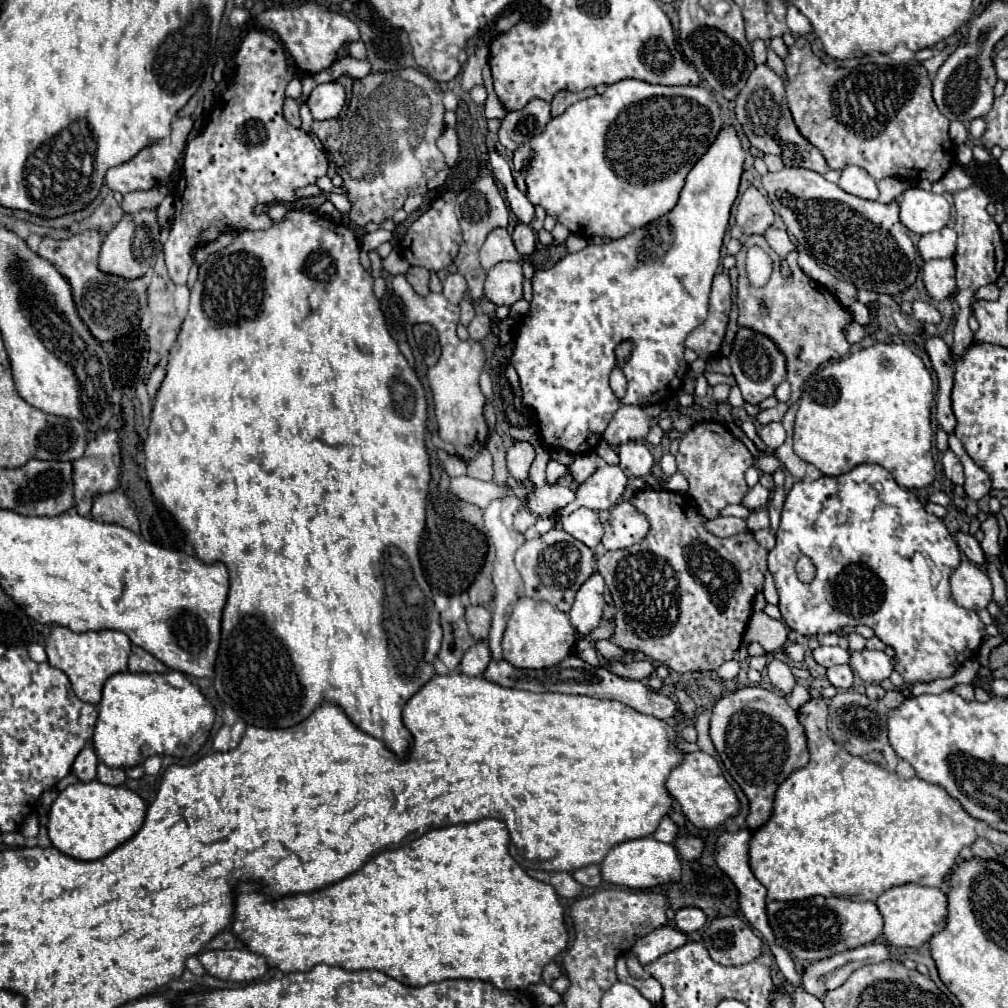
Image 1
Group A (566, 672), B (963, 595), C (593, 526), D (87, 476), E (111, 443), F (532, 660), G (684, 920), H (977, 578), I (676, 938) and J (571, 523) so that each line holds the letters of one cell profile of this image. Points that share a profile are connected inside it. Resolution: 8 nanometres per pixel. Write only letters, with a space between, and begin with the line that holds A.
A
B H
C J
D E
F
G
I

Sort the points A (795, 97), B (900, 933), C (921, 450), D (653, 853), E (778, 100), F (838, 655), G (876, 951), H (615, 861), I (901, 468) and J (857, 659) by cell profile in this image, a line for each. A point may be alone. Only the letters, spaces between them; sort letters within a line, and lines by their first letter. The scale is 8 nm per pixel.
A
B
C I
D H
E
F
G
J

